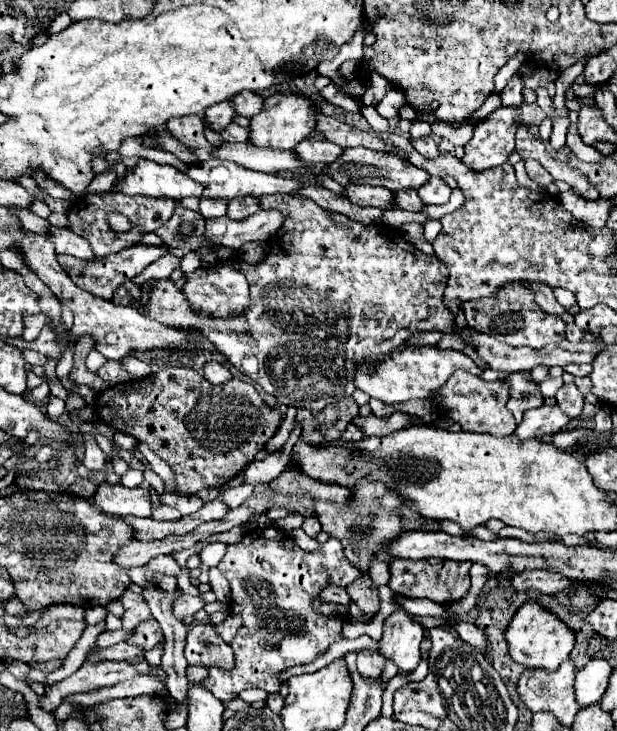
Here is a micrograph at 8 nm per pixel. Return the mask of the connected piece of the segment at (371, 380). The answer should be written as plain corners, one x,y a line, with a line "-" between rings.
422,346
416,350
404,350
404,352
394,352
392,356
386,356
386,360
378,362
374,374
356,372
354,384
356,388
364,390
372,398
378,398
386,404
398,404
398,402
406,402
412,398
432,398
446,384
446,380
454,374
454,370
468,370
474,376
482,374
482,368
478,368
476,362
464,352

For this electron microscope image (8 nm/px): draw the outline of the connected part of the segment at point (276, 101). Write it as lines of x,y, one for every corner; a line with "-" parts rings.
272,94
264,100
264,106
258,114
250,118
250,144
278,150
292,150
294,144
302,142
308,134
314,132
314,104
300,94

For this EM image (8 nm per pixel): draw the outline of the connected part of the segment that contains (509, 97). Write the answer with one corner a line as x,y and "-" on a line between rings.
514,76
506,88
500,92
500,100
502,100
502,106
522,106
522,82
518,76

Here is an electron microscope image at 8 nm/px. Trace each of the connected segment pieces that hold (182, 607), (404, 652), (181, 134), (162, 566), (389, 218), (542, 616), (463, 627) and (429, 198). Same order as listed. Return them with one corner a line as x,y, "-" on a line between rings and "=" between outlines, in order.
184,592
172,602
172,614
178,620
184,620
188,616
194,616
202,608
204,608
204,602
198,596
190,596
190,594
184,594
=
396,612
384,620
384,636
378,652
392,660
398,670
410,672
418,666
422,638
424,628
406,612
=
174,116
166,122
166,128
172,136
176,136
194,156
204,162
208,160
208,146
210,142
204,136
204,124
200,116
=
156,556
154,560
148,562
146,568
148,568
148,570
146,570
148,580
152,580
152,574
154,574
154,572
164,572
164,574
176,576
178,570
180,570
180,566
178,566
170,556
=
386,210
384,212
384,216
382,216
382,220
384,220
384,224
388,224
388,226
394,226
394,228
398,228
398,226
402,226
402,224
409,222
417,222
424,225
429,218
424,216
421,212
404,212
404,210
=
534,600
518,608
518,612
514,614
512,622
504,632
504,638
506,638
508,654
512,656
512,660
522,664
526,670
540,668
546,672
554,672
568,658
574,646
574,630
570,630
562,620
558,620
552,612
548,612
=
456,620
456,622
452,622
452,628
458,632
458,636
460,636
462,640
466,640
468,644
472,644
472,646
478,648
480,652
484,652
484,648
486,648
486,638
484,638
484,634
482,634
472,622
=
434,176
430,184
424,184
422,188
418,188
418,196
424,204
446,204
450,198
450,192
452,192
450,186
438,176

